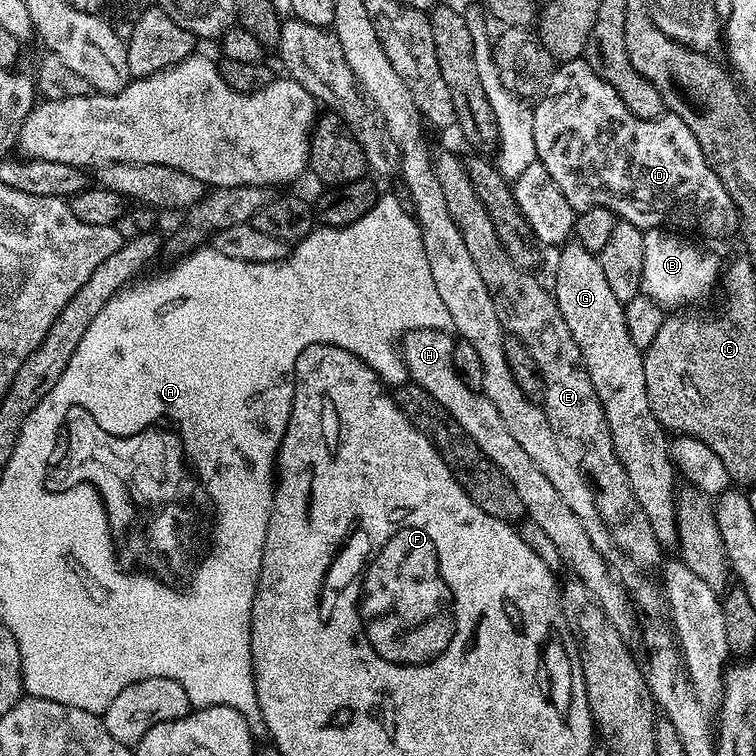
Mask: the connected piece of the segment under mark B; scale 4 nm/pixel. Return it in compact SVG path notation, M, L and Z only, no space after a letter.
M663 227L649 228L644 232L642 242L642 282L644 283L643 295L649 296L657 304L668 310L684 310L689 306L696 306L699 300L704 299L712 290L717 287L718 277L722 272L722 263L712 252L703 252L696 244L691 244L683 235L672 230L665 230Z

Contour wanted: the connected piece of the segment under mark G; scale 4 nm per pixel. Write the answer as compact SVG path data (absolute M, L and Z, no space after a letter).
M575 242L563 245L559 252L554 287L556 305L558 310L562 310L562 318L566 318L570 334L574 334L574 342L578 342L586 374L590 374L590 382L594 382L594 394L598 394L598 402L602 402L618 462L622 462L622 470L626 470L626 478L630 478L630 490L634 490L634 498L638 498L638 506L646 510L646 518L650 518L650 526L654 529L654 538L658 538L665 549L675 549L678 544L678 471L669 452L669 433L658 422L646 394L643 351L634 338L630 338L630 330L626 330L624 305L614 298L602 275L599 255Z

